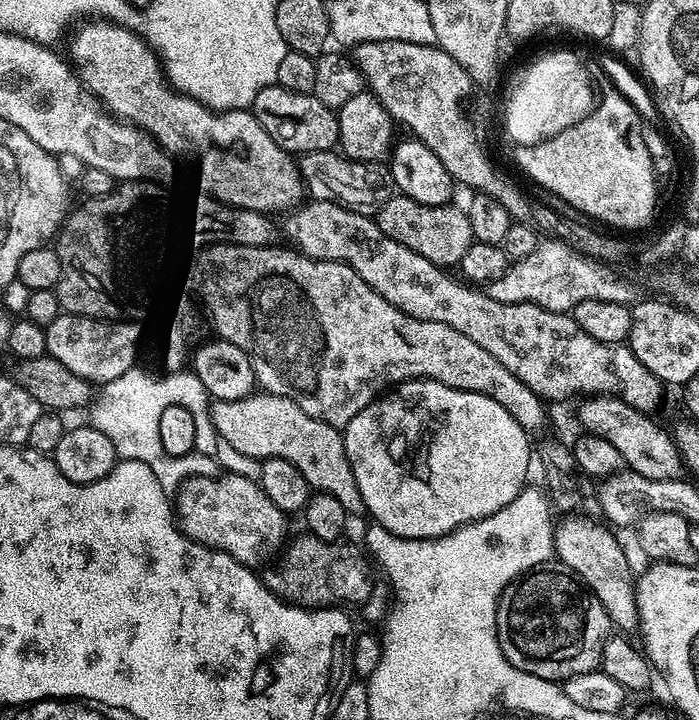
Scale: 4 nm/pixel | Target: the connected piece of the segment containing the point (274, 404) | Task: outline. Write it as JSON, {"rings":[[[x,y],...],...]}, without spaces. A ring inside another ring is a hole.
{"rings":[[[272,391],[273,393],[259,392],[243,396],[241,400],[213,399],[210,404],[210,421],[212,420],[213,430],[217,432],[215,435],[219,439],[230,442],[230,446],[234,446],[234,450],[239,450],[242,454],[255,460],[261,462],[285,460],[290,462],[290,466],[295,468],[302,478],[306,478],[306,482],[313,490],[325,492],[338,498],[338,502],[342,502],[342,506],[350,514],[363,513],[365,506],[360,497],[358,482],[354,478],[354,470],[346,458],[346,446],[341,429],[330,426],[318,418],[310,418],[310,414],[306,414],[306,410],[302,410],[298,406],[298,402],[294,402],[288,396],[277,394],[275,391]]]}

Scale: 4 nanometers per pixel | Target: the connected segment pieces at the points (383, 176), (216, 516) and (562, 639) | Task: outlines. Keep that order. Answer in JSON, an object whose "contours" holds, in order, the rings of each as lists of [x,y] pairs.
{"contours":[[[[336,150],[305,152],[299,157],[300,178],[311,199],[335,200],[337,204],[343,204],[353,210],[376,210],[390,197],[397,195],[398,189],[392,177],[391,167],[387,163],[368,163],[361,158],[347,160],[338,153]]],[[[220,474],[215,478],[196,477],[181,487],[181,494],[180,508],[178,504],[178,527],[191,540],[196,540],[208,548],[217,548],[220,552],[226,552],[235,560],[249,566],[266,563],[276,551],[275,556],[285,547],[284,535],[288,532],[288,520],[283,512],[285,509],[265,492],[256,480],[231,474]]],[[[533,570],[508,585],[496,607],[496,637],[505,656],[508,638],[526,662],[546,666],[549,670],[564,668],[569,677],[595,672],[610,632],[610,621],[602,602],[573,573],[567,570],[544,572]]]]}

